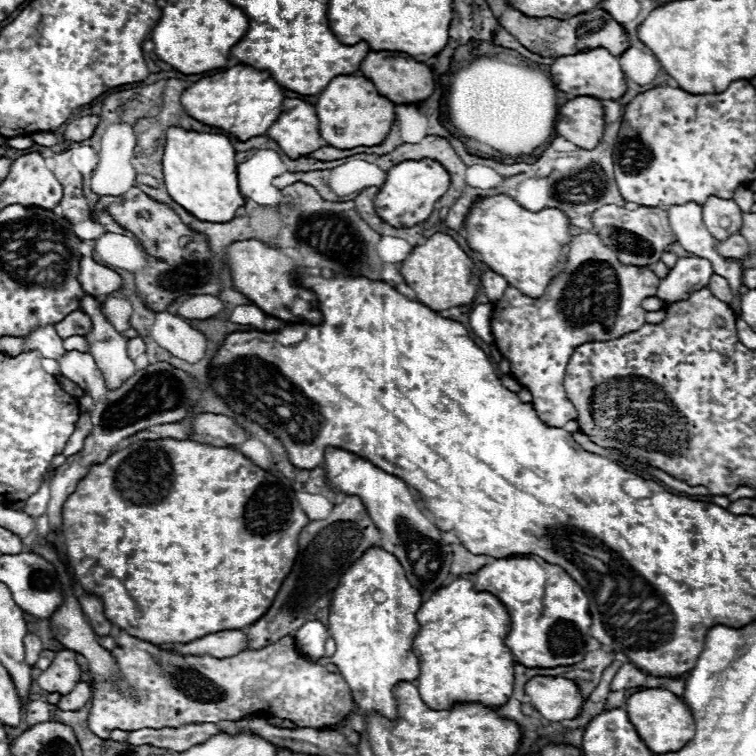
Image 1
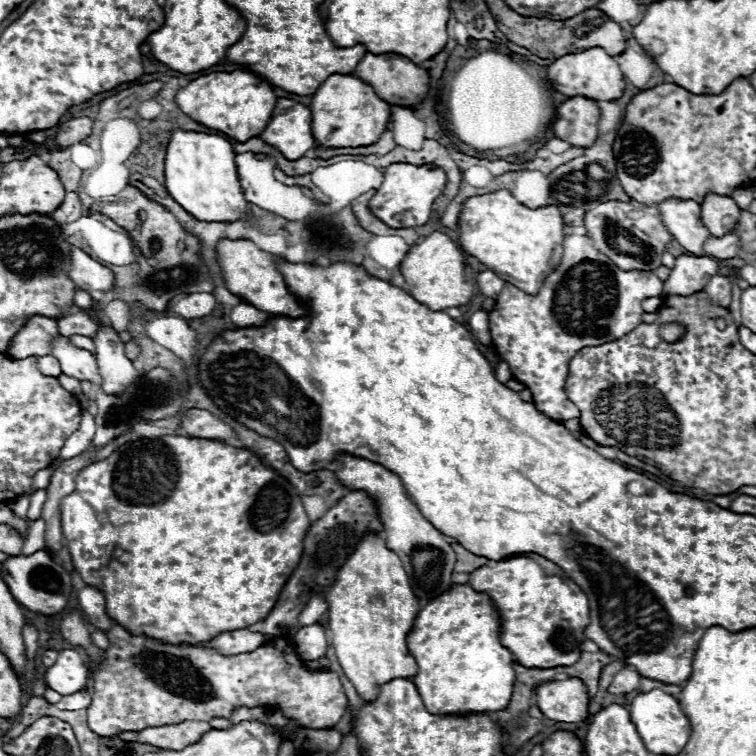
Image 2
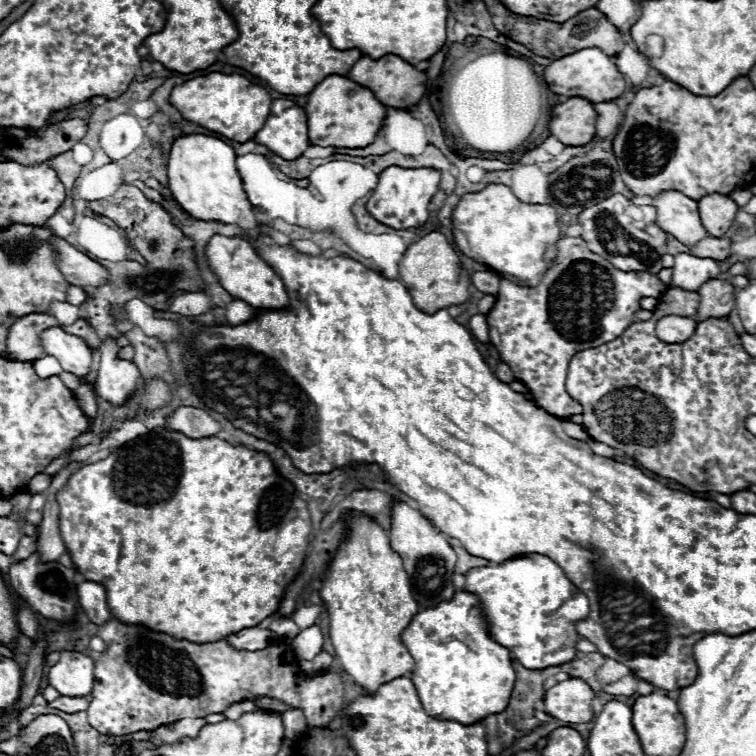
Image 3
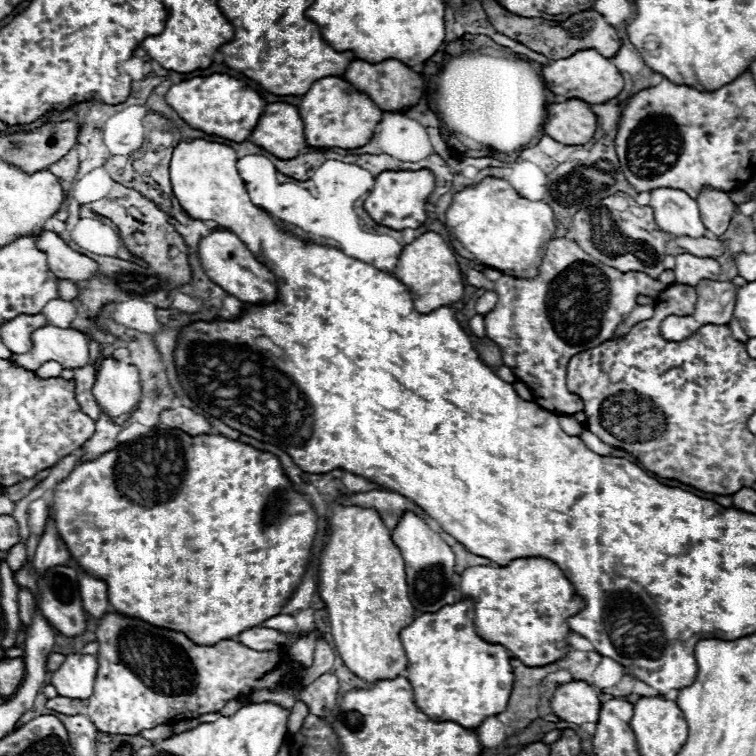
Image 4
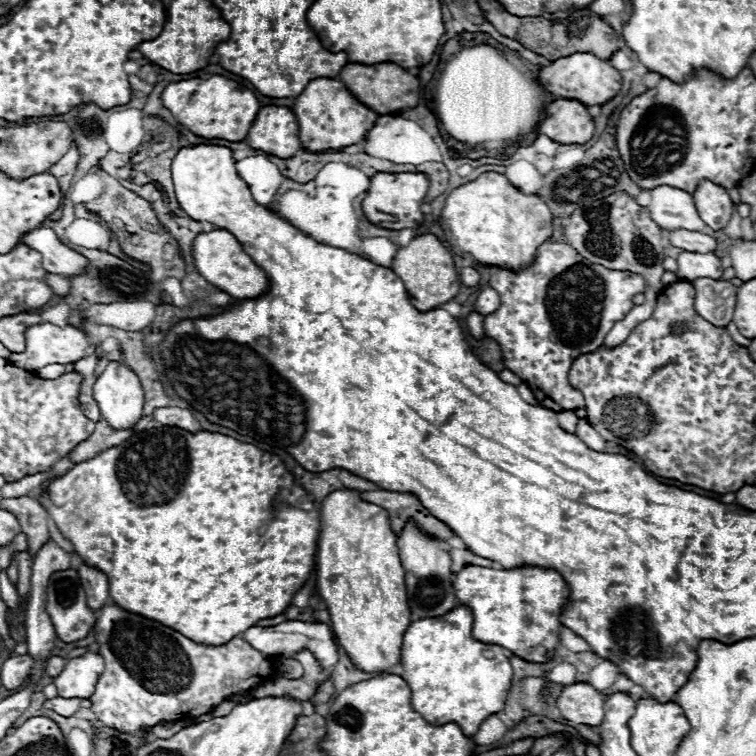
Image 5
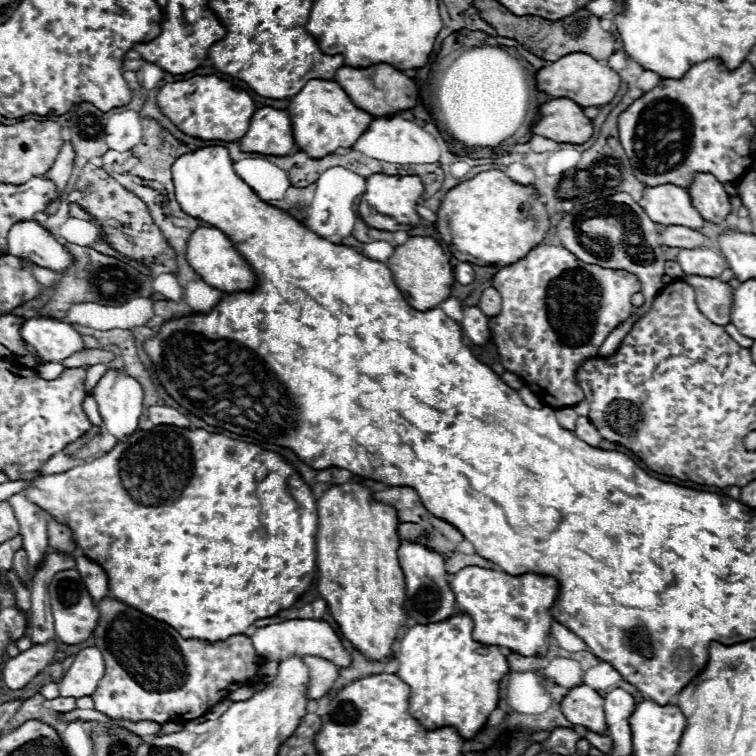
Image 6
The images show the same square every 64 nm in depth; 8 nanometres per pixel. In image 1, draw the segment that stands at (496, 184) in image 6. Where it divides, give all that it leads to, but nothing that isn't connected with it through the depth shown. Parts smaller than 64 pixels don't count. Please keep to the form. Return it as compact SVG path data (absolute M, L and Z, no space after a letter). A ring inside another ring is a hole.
M506 194L486 196L472 204L464 228L468 246L480 254L482 262L530 298L540 298L550 280L564 268L562 248L570 242L570 224L558 208L530 212Z

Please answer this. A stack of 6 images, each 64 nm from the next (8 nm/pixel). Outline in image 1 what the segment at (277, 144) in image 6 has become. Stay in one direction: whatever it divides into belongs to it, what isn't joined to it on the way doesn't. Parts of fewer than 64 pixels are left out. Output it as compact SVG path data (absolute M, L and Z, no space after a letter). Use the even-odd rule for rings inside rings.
M286 98L282 102L282 112L266 132L286 156L300 158L322 148L326 142L318 134L318 118L312 104Z

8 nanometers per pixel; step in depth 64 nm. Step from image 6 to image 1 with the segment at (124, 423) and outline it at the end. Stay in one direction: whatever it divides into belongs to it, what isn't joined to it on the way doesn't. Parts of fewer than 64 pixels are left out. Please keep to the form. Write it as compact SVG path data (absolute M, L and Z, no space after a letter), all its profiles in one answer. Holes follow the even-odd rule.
M86 294L80 300L80 308L90 316L92 330L86 334L86 340L90 344L90 354L94 356L98 370L102 372L106 386L110 390L120 388L130 376L134 376L136 368L126 352L128 338L124 338L102 314L102 304Z

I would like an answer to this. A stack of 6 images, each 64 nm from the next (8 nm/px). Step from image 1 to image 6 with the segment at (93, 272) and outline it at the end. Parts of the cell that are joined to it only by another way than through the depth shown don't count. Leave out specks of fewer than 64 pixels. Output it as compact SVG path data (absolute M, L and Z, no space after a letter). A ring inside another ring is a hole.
M18 222L8 234L8 254L28 258L42 268L60 272L72 264L72 256L56 238L36 222Z

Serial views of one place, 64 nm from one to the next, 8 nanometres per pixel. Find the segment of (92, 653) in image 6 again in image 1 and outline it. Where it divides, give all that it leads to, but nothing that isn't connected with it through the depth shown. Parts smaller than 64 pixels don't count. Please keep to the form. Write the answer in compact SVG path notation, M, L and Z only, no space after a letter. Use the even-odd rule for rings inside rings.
M60 650L52 666L44 670L38 678L42 690L58 692L58 694L72 692L78 682L82 682L82 672L80 672L80 664L76 662L74 650Z

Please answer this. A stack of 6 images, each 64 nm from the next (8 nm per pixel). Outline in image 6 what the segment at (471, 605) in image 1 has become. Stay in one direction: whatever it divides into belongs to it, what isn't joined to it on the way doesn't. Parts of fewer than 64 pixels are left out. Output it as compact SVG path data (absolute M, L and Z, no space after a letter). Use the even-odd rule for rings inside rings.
M456 614L444 622L416 624L400 640L396 660L398 660L396 674L410 688L408 712L428 730L452 726L466 740L474 738L484 728L490 712L498 706L500 680L510 672L506 656L500 652L498 646L486 646L472 638L472 618L466 614Z

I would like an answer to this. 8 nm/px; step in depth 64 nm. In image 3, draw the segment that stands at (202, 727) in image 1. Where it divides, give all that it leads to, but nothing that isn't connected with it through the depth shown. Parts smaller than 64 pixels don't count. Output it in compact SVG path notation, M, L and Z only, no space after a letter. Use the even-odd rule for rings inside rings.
M184 718L184 720L178 720L174 724L166 724L166 726L160 726L156 728L154 732L154 738L152 742L156 744L172 744L172 742L178 742L186 736L196 736L198 730L206 724L204 718Z

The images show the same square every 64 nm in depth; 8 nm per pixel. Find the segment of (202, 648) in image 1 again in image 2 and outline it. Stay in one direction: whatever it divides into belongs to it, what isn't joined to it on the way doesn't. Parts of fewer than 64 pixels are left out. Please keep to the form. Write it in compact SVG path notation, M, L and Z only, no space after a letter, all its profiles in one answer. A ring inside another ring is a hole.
M248 628L234 630L234 632L224 632L210 642L204 642L202 646L212 646L220 650L222 654L242 654L242 652L252 652L254 648L264 646L266 638L260 632L252 632Z

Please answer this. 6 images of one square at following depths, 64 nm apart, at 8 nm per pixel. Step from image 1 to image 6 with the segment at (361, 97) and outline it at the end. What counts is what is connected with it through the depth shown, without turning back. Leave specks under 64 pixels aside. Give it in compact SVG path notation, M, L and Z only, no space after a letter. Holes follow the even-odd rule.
M310 80L302 92L294 94L286 108L292 122L292 136L300 152L306 152L314 158L324 158L334 154L338 148L354 146L356 140L368 130L374 120L368 112L356 108L348 94L332 80Z

